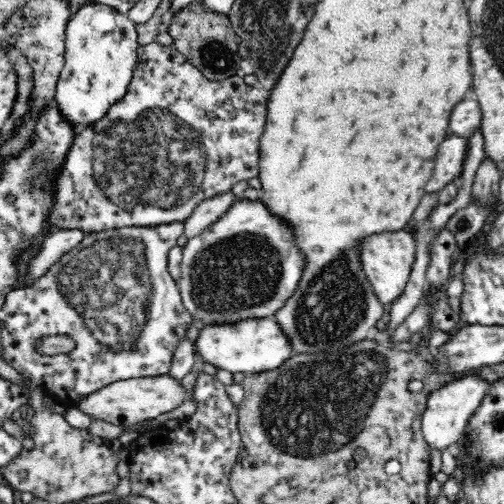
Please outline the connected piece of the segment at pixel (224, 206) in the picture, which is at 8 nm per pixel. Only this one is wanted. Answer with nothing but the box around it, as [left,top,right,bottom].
[184,190,239,239]

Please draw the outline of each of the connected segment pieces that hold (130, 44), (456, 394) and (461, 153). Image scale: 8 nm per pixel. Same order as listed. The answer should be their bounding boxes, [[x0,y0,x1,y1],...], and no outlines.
[[53,2,139,130],[421,374,492,450],[425,134,468,195]]

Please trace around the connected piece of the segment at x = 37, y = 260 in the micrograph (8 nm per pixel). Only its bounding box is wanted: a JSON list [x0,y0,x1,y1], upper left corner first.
[29,229,87,284]

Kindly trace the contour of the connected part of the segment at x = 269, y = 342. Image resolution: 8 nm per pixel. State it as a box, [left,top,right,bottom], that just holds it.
[196,315,292,373]

